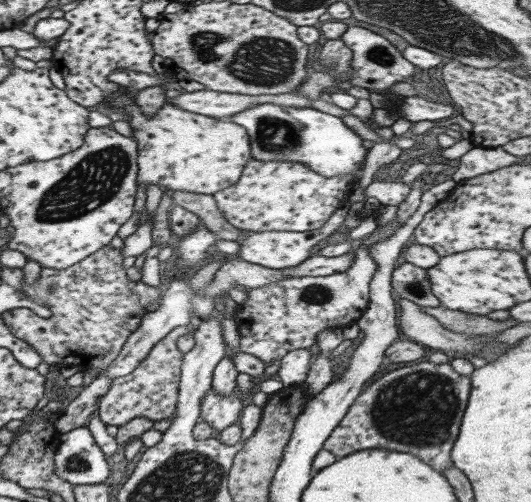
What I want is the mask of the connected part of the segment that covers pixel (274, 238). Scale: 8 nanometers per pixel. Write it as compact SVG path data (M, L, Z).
M351 205L338 208L335 214L330 217L324 226L319 229L306 232L254 232L242 231L242 236L236 240L240 245L240 258L254 265L262 266L263 268L284 271L285 269L300 267L306 258L310 257L311 248L318 244L320 240L325 240L336 232L342 224L346 214L351 210Z

